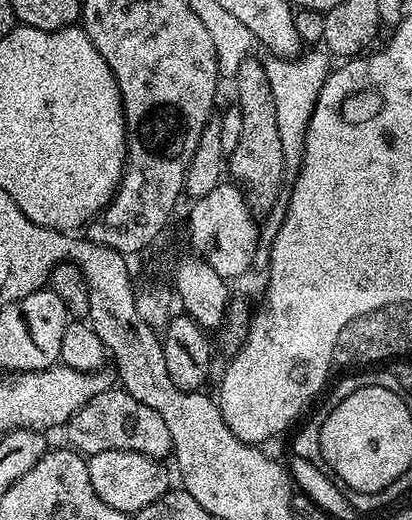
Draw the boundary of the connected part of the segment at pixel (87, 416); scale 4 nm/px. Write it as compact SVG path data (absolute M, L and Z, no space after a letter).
M120 388L104 390L87 400L87 404L83 404L71 415L63 433L69 437L68 445L85 456L108 450L122 450L165 460L170 457L173 449L171 432L167 432L163 416L159 416L155 408L147 408L147 404L139 404L135 396Z

